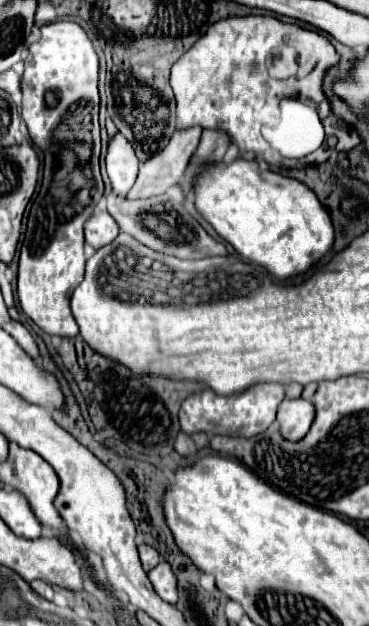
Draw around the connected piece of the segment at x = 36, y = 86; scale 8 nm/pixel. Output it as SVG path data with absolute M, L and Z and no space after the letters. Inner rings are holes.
M57 20L57 22L51 22L51 24L45 24L41 26L41 38L29 46L29 56L25 58L25 72L23 72L23 78L21 78L21 92L23 92L23 104L21 104L21 118L25 120L27 128L29 128L29 136L33 140L33 144L43 152L43 180L41 180L41 188L39 188L39 194L37 198L33 200L31 204L31 212L29 212L29 222L27 222L27 232L25 232L25 240L23 240L23 246L21 246L21 256L19 256L19 282L17 282L17 294L19 294L19 302L21 302L21 308L23 312L49 336L65 336L65 338L73 338L79 334L79 328L77 328L77 322L71 314L71 308L69 308L69 300L71 300L71 294L73 290L83 282L83 276L85 276L85 254L83 254L83 224L85 220L91 216L95 204L99 202L99 198L103 196L103 180L101 180L101 172L99 172L99 150L101 150L101 140L99 140L99 120L97 120L97 112L99 112L99 90L97 90L97 68L99 68L99 58L95 54L95 48L91 44L91 40L87 38L85 30L71 22L71 20ZM71 104L87 104L91 106L89 114L91 114L91 126L87 126L85 122L81 124L81 118L75 118L79 120L79 124L75 124L75 128L69 128L65 124L67 120L67 114L73 112Z

